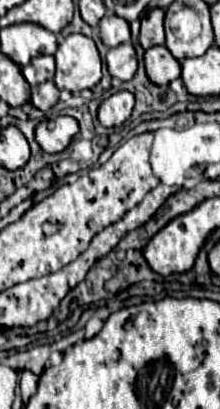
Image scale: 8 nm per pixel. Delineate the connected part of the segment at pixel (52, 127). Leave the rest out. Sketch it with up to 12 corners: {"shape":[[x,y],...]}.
{"shape":[[58,115],[36,127],[46,153],[62,153],[78,133],[74,117]]}

